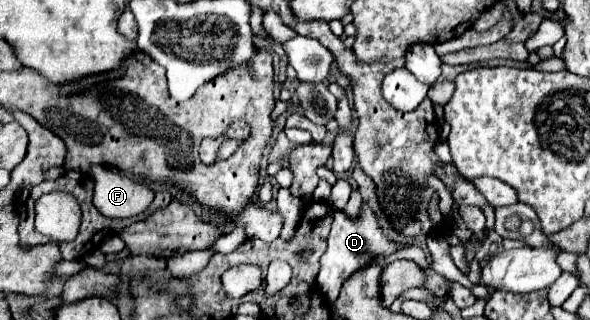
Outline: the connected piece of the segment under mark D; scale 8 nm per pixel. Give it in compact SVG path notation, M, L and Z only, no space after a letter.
M363 206L361 210L361 216L357 222L349 220L343 212L335 210L333 214L333 224L331 224L331 232L329 232L329 238L327 238L327 250L325 254L321 256L321 268L319 268L319 274L317 274L317 286L319 286L319 292L323 292L323 296L327 296L327 302L335 302L337 300L337 292L341 290L343 282L353 274L357 272L359 268L363 268L365 264L377 260L377 262L383 262L385 256L393 254L399 250L397 244L389 242L381 228L377 226L377 220L375 220L375 214Z

